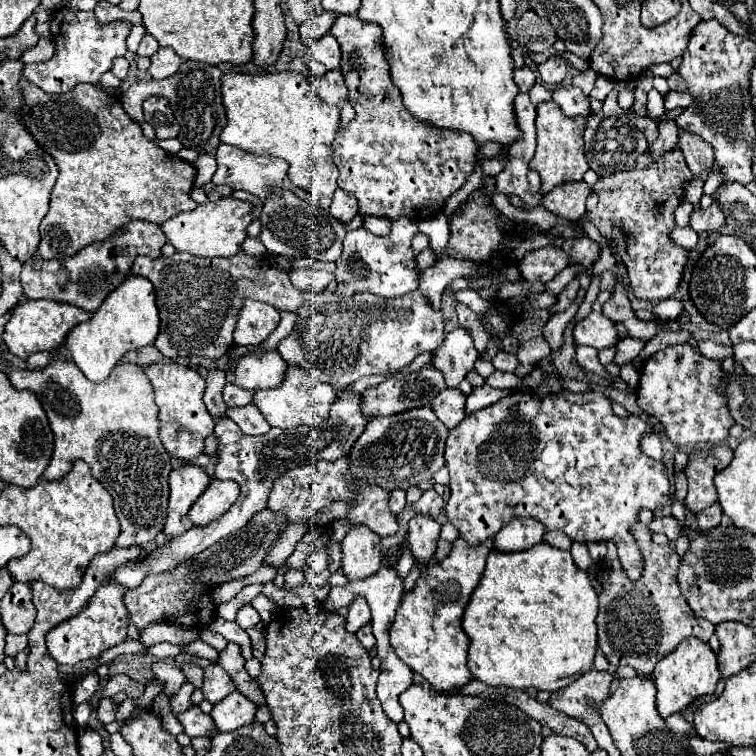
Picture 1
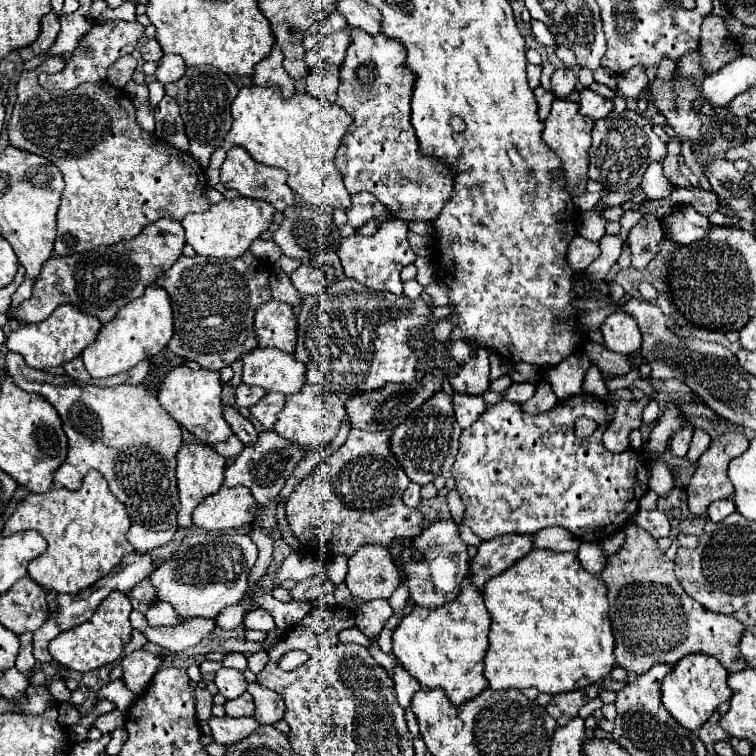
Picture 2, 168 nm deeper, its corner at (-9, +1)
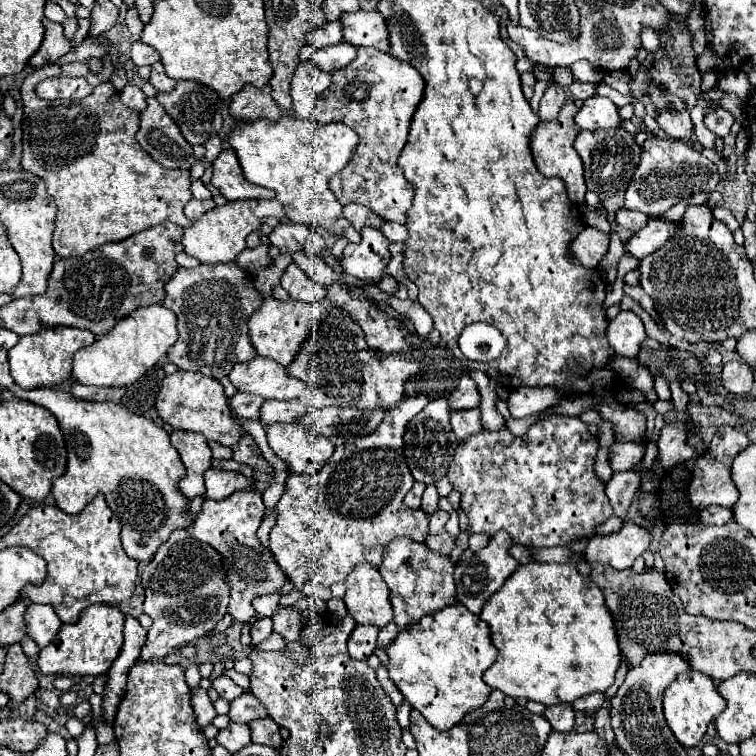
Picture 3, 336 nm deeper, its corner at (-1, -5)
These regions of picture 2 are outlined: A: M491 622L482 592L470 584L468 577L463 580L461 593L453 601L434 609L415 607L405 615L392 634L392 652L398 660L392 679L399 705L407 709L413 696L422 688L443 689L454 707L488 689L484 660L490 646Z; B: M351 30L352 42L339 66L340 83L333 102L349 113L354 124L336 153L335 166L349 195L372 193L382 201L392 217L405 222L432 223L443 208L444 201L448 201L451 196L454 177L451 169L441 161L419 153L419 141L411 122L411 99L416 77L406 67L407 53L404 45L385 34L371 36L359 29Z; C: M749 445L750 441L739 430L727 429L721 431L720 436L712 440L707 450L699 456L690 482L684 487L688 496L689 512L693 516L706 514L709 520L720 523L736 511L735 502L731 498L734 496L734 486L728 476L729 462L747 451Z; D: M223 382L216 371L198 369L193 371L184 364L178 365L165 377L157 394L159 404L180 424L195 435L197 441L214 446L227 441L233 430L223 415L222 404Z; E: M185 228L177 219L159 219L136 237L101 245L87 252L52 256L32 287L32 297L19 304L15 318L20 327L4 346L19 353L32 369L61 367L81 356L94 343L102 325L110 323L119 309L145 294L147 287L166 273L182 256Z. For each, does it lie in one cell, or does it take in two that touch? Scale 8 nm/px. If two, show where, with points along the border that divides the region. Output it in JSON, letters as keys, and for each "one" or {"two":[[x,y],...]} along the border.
{"A":{"two":[[398,664],[411,675],[422,687]]},"B":"one","C":{"two":[[730,497],[715,500],[706,509],[706,513]]},"D":"one","E":{"two":[[102,324],[94,316],[65,303],[45,319],[20,325]]}}

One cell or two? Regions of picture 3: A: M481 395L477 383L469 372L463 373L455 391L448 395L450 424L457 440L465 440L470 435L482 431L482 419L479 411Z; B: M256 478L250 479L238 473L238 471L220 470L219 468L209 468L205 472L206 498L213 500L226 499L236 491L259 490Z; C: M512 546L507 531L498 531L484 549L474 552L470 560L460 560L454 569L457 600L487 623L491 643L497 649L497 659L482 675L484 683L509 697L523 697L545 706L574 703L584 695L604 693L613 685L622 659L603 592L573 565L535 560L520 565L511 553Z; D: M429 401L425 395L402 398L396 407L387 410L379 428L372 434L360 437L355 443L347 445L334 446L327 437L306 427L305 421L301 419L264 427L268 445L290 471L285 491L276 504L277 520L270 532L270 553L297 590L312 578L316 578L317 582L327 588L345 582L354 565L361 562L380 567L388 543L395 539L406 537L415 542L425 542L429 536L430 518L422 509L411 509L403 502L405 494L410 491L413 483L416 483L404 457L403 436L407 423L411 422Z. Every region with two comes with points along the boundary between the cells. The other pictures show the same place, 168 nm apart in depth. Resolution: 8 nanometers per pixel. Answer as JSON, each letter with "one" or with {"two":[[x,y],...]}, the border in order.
{"A":{"two":[[477,408],[452,410],[450,412]]},"B":"one","C":{"two":[[519,564],[484,602],[479,614]]},"D":{"two":[[335,446],[328,461],[318,471],[313,473],[290,472]]}}

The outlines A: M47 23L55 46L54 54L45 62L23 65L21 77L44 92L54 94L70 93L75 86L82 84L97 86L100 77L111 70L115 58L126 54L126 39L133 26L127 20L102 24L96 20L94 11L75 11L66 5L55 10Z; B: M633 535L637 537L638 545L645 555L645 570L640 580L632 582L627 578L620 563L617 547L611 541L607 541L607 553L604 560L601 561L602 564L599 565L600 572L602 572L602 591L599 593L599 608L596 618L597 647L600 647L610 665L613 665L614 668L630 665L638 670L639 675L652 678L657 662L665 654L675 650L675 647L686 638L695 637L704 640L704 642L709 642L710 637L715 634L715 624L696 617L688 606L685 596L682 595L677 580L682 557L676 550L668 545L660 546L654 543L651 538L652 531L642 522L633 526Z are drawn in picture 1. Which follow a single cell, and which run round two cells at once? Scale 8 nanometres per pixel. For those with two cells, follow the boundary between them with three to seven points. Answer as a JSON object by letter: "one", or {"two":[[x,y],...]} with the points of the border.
{"A":"one","B":"one"}

